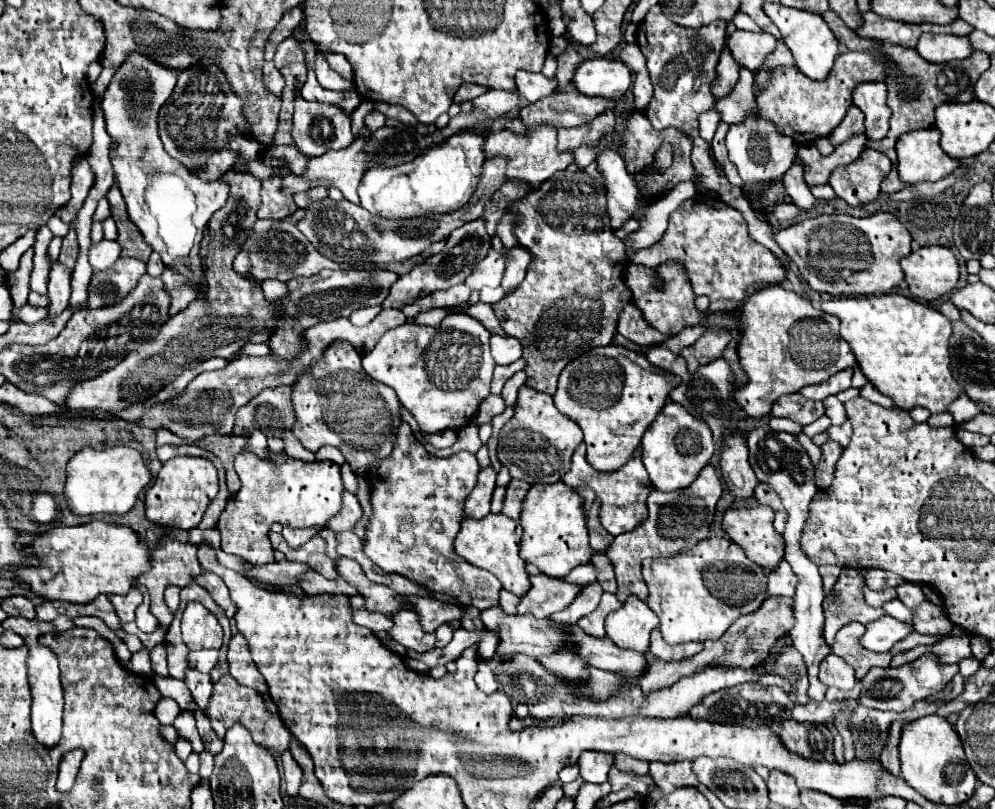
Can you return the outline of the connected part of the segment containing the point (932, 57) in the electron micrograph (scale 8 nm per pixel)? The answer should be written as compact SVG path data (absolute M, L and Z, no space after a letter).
M924 33L918 39L916 51L928 63L948 63L954 59L968 59L974 49L972 49L968 37Z

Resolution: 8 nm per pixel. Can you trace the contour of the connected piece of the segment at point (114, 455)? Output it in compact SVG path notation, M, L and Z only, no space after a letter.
M114 445L102 451L84 447L68 461L66 501L76 515L90 513L126 513L134 507L138 493L146 489L152 475L138 449L128 445Z

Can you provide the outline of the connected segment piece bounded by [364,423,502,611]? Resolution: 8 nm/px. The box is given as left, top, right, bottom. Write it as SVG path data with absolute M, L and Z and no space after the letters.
M402 423L398 427L398 441L394 445L394 451L388 459L378 461L370 467L368 477L372 477L372 507L374 513L368 523L366 531L366 543L364 543L364 553L386 573L400 573L432 593L442 593L450 595L454 601L462 605L472 605L482 609L496 607L498 605L498 591L500 583L498 579L484 569L478 569L470 563L466 563L462 557L454 553L452 541L454 535L458 533L460 519L462 519L462 507L470 491L476 487L476 475L480 471L480 465L476 457L468 451L460 451L452 457L440 459L430 455L424 445L412 435L412 429L408 423Z

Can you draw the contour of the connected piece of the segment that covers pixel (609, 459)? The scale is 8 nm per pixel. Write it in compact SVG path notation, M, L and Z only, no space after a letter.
M606 345L594 347L570 361L558 379L558 391L552 399L556 409L584 431L588 463L598 471L614 471L624 467L630 455L640 447L644 431L678 383L678 377L650 365L644 355L626 347Z

